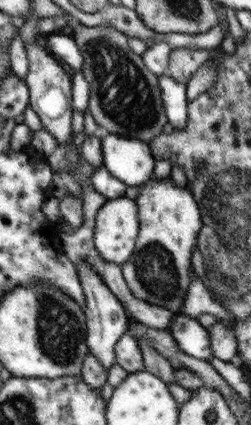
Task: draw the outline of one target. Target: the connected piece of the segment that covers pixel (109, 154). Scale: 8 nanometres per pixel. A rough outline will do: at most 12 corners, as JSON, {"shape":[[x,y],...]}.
{"shape":[[101,138],[103,167],[127,186],[155,178],[148,143]]}

